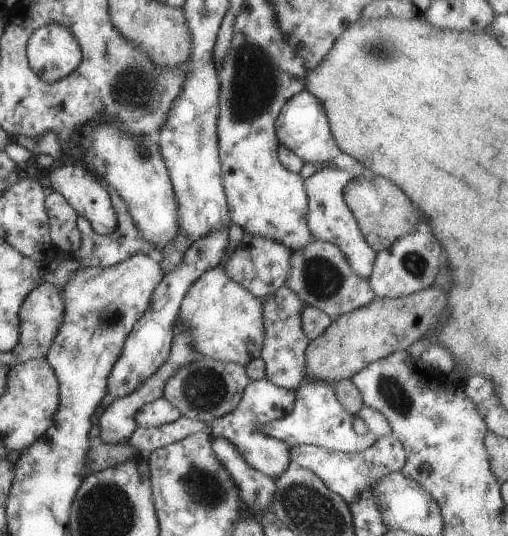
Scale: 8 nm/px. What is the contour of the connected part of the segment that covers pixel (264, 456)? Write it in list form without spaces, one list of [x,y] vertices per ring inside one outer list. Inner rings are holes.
[[[266,377],[250,381],[233,411],[209,420],[205,424],[207,433],[213,438],[223,438],[232,443],[249,467],[259,470],[275,481],[285,470],[289,469],[291,444],[262,432],[259,423],[274,422],[289,415],[294,408],[295,400],[294,390],[275,385]]]

